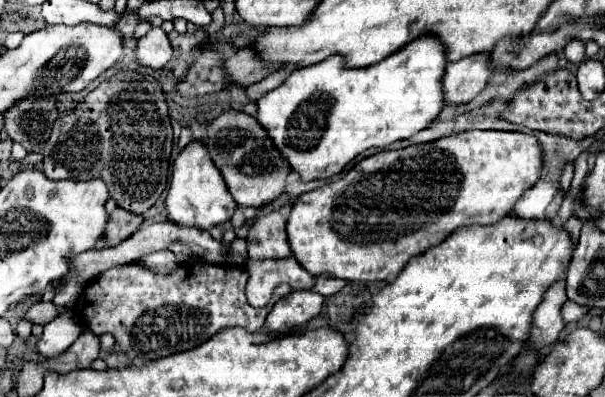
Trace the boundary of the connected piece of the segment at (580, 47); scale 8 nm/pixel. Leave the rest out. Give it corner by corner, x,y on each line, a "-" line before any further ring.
571,41
563,53
571,63
581,63
585,59
585,45
581,41

